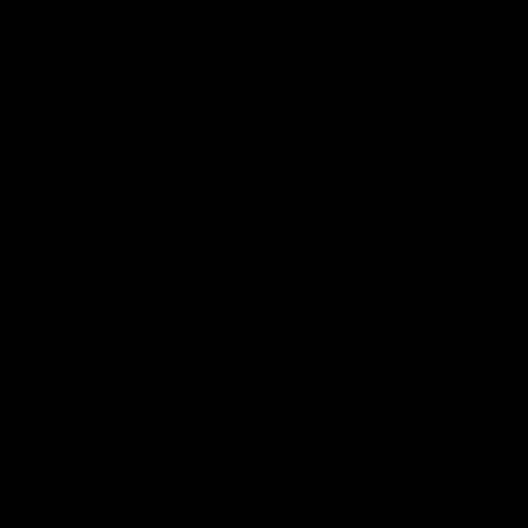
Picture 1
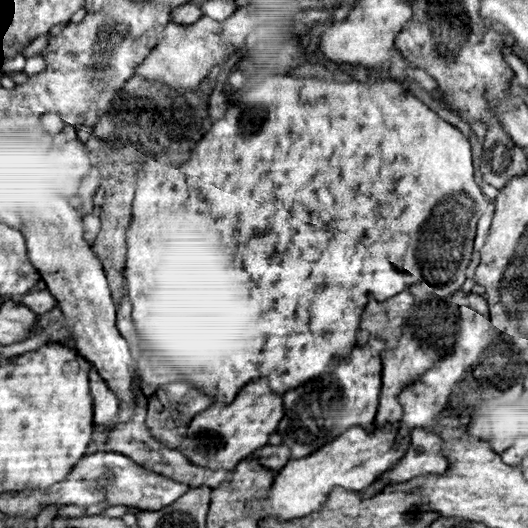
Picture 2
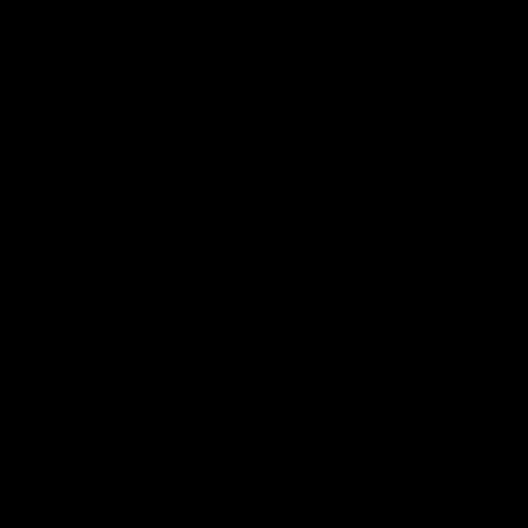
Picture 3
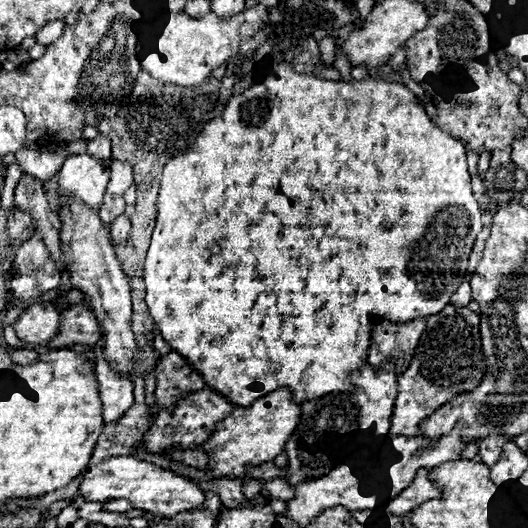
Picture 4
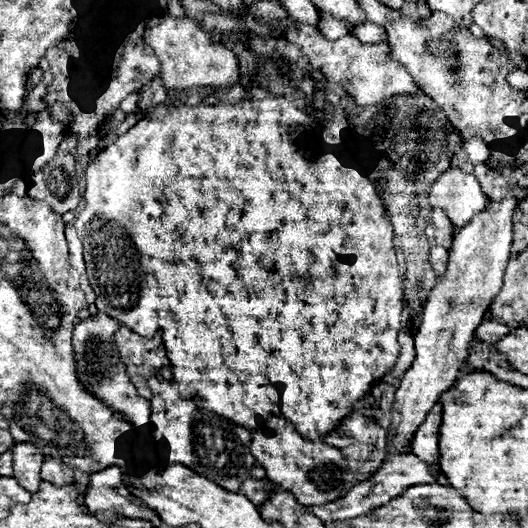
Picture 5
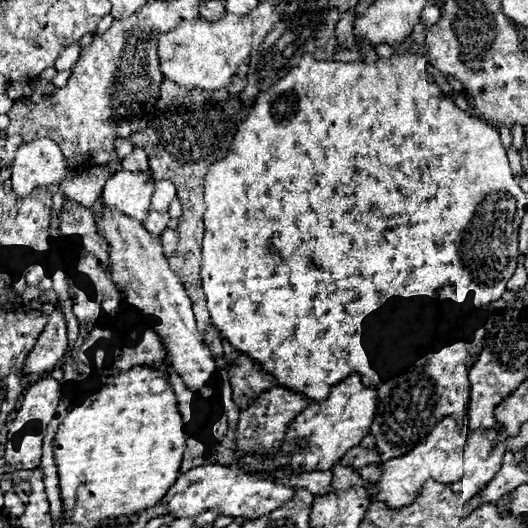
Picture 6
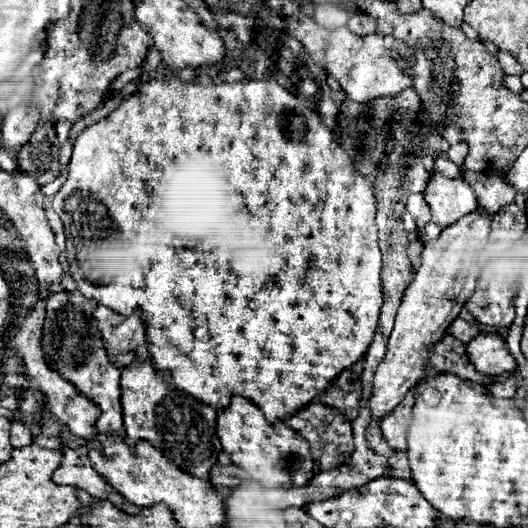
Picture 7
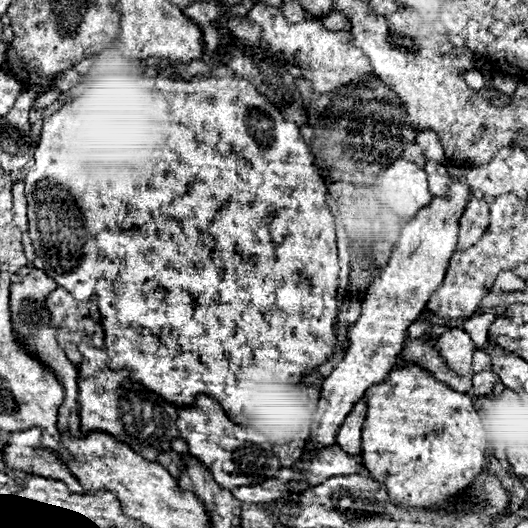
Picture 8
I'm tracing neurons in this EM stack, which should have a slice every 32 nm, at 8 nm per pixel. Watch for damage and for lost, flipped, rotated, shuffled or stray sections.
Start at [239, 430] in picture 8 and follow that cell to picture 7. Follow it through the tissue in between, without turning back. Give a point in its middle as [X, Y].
[279, 458]

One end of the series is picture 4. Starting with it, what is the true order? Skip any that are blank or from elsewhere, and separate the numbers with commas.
4, 6, 7, 2, 5, 8

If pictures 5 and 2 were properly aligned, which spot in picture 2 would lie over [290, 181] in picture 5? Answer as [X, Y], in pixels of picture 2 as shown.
[267, 161]

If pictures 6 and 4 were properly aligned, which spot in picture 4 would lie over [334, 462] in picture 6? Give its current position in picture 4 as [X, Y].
[247, 473]

